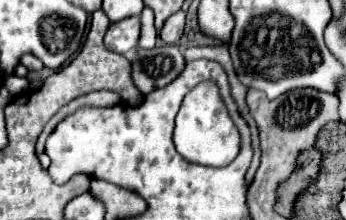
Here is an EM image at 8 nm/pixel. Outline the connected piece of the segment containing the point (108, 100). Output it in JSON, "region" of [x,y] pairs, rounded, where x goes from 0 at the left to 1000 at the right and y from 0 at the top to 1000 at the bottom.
{"region":[[[277,414],[277,423],[260,423],[260,432],[237,432],[237,441],[220,441],[208,450],[197,477],[185,477],[127,577],[121,605],[104,645],[104,695],[116,705],[130,691],[133,636],[142,614],[156,595],[156,577],[185,541],[197,532],[202,514],[214,514],[225,486],[243,486],[243,477],[277,477],[277,486],[329,486],[347,468],[347,441],[324,414]]]}

